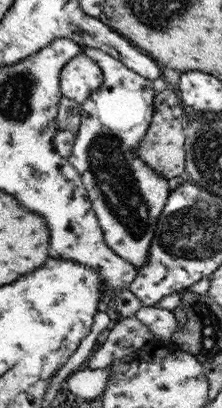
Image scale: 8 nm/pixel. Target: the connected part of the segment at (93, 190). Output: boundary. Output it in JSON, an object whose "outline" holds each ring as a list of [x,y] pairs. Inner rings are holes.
{"outline":[[[83,48],[104,73],[103,84],[83,103],[69,163],[79,172],[91,207],[103,229],[105,244],[140,270],[146,265],[155,227],[171,188],[168,180],[139,157],[138,149],[154,113],[152,81],[131,71],[103,51]]]}

